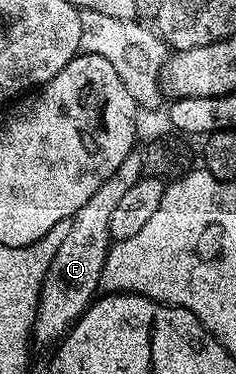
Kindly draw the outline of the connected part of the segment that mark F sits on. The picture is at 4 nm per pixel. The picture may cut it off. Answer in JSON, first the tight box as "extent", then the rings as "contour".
{"extent":[33,150,143,345],"contour":[[[132,150],[125,158],[125,162],[121,162],[121,166],[117,166],[117,170],[113,174],[109,174],[109,178],[105,178],[105,182],[101,182],[100,188],[97,189],[97,194],[93,194],[93,198],[89,198],[89,202],[85,202],[85,206],[81,206],[81,210],[77,210],[77,214],[71,217],[69,234],[62,240],[60,248],[57,249],[57,254],[53,254],[53,262],[45,274],[45,282],[41,286],[33,333],[33,340],[36,345],[58,345],[59,341],[71,331],[79,315],[91,305],[92,300],[96,299],[97,293],[101,288],[101,274],[107,261],[107,252],[113,243],[109,234],[109,222],[113,215],[113,209],[121,203],[123,195],[143,177],[142,151]]]}

